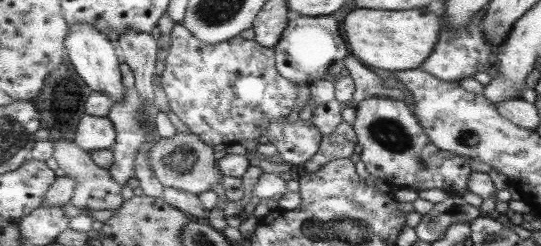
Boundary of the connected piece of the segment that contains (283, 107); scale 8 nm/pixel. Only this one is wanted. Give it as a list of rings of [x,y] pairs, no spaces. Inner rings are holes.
[[[182,23],[177,24],[171,38],[173,44],[166,60],[162,86],[172,111],[189,126],[191,132],[199,134],[206,144],[228,146],[246,140],[260,140],[263,136],[263,124],[267,120],[274,122],[296,112],[300,85],[280,74],[276,47],[268,48],[256,39],[246,40],[242,36],[219,44],[206,44]]]

